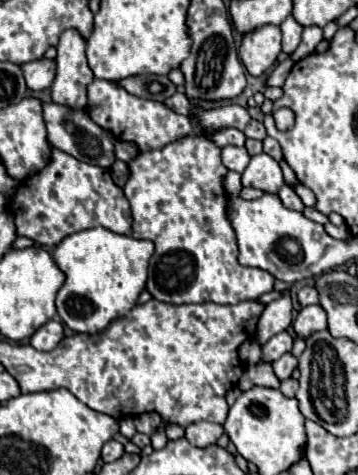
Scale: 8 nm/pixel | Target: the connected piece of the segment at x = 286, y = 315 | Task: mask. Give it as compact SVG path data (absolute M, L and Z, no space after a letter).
M285 290L283 298L265 306L265 310L259 318L259 324L257 324L257 336L255 336L257 342L265 344L271 336L287 330L291 320L293 320L291 310L293 310L291 308L291 298L289 298L289 292Z

